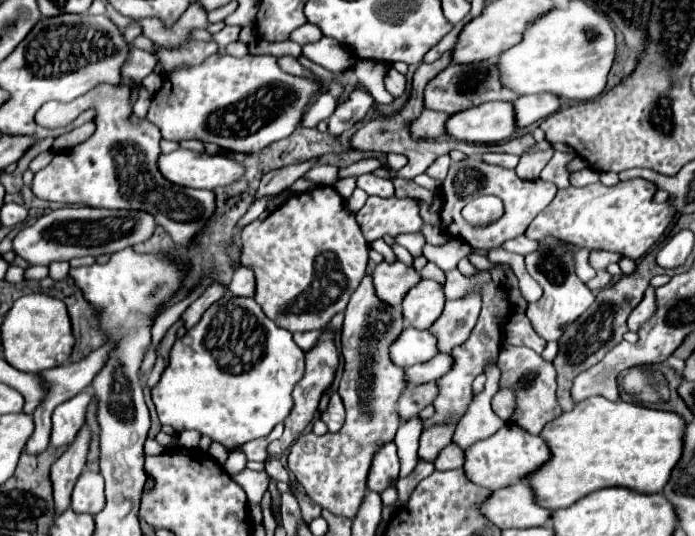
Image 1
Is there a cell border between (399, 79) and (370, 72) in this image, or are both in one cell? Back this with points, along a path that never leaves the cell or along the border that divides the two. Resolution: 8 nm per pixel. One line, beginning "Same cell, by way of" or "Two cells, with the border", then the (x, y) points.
Two cells, with the border (389, 66), (387, 75), (384, 77), (384, 85), (387, 89), (387, 92), (390, 92), (394, 97)

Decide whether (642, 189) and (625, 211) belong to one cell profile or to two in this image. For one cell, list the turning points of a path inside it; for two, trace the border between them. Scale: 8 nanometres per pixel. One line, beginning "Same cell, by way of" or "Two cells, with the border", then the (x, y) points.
Same cell, by way of (636, 200)

